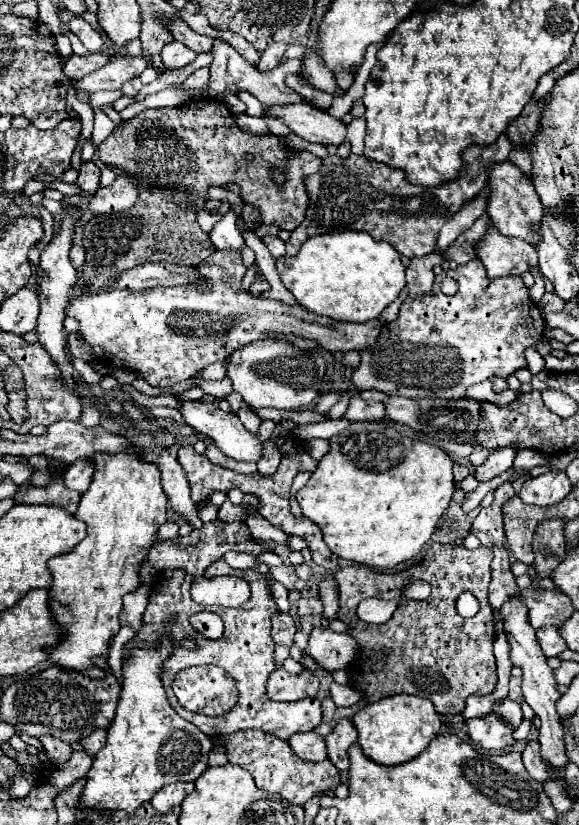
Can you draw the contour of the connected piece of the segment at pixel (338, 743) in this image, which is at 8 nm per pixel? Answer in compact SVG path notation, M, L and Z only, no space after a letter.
M350 718L338 720L338 724L332 728L332 732L324 738L326 748L328 748L328 760L338 768L338 770L348 770L348 748L354 744L358 738L358 732L352 724Z

